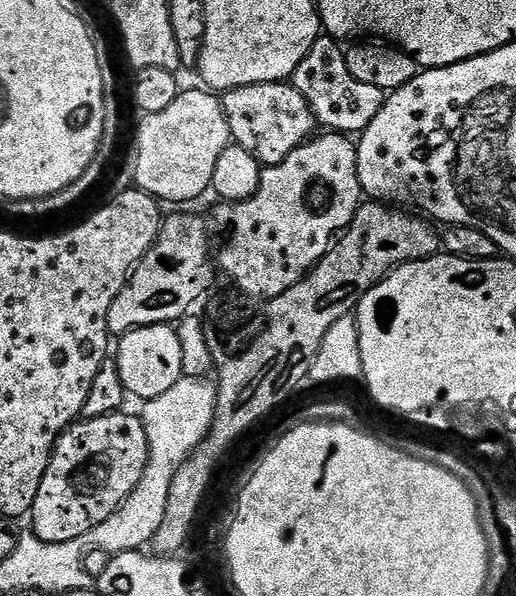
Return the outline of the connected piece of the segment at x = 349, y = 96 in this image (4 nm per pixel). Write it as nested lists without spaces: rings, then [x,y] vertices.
[[[332,36],[319,37],[311,44],[311,52],[307,52],[295,68],[291,85],[307,100],[313,115],[326,131],[346,136],[360,135],[379,108],[383,108],[387,97],[386,91],[375,88],[375,84],[363,84],[363,80],[351,76],[342,43]]]

